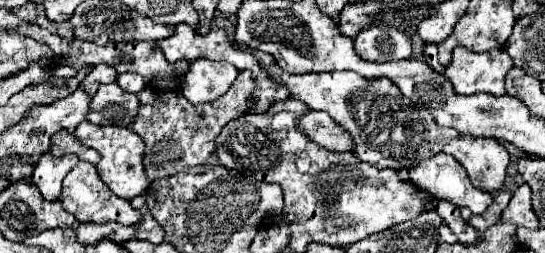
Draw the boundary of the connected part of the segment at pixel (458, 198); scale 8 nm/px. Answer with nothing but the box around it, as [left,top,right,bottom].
[409,154,493,214]

